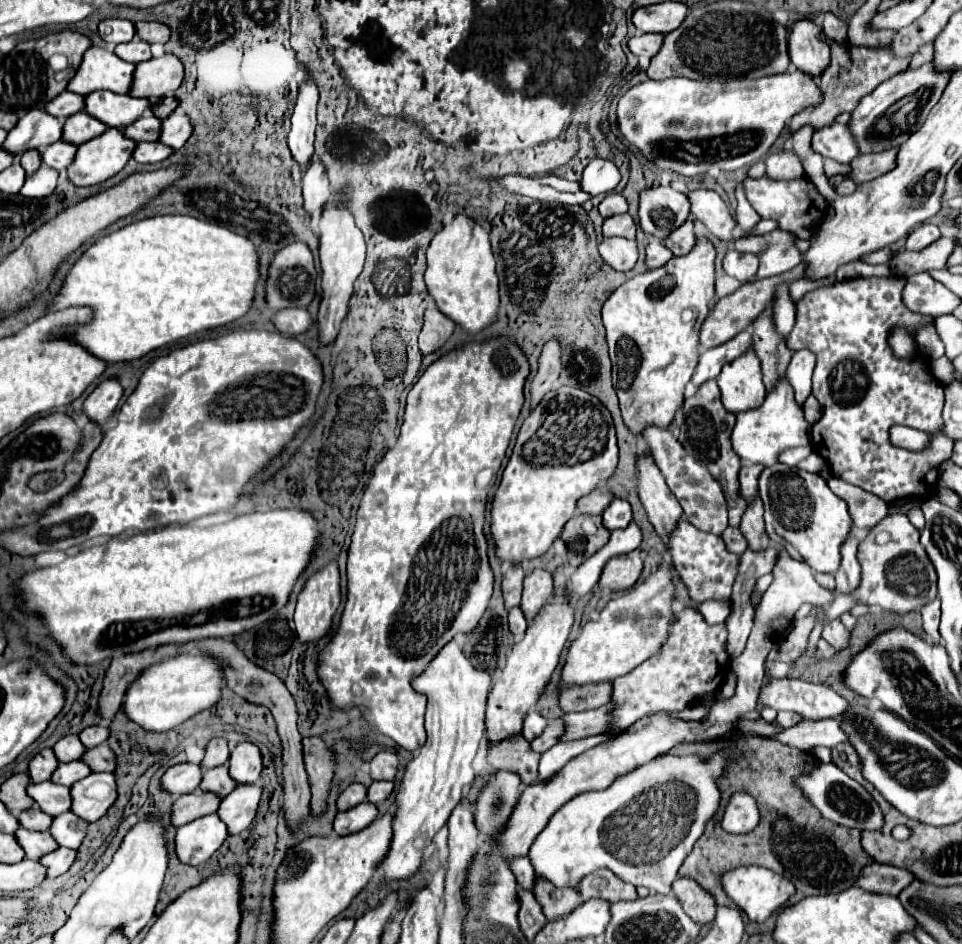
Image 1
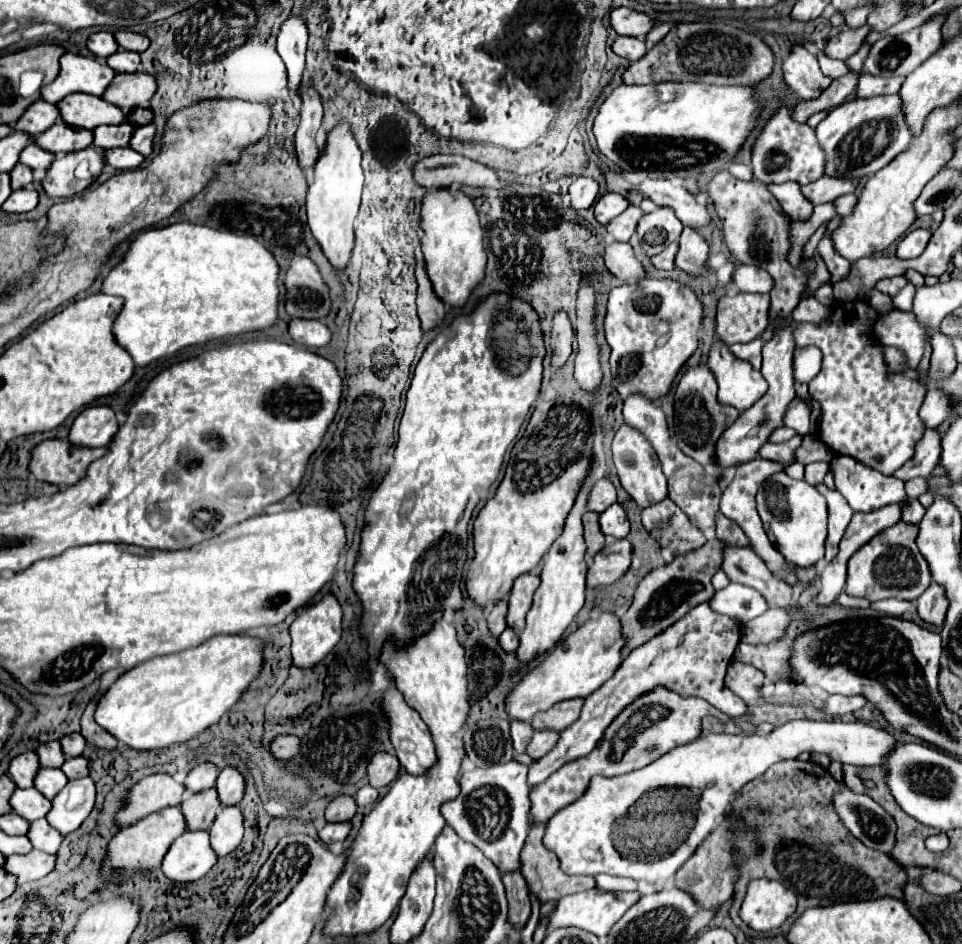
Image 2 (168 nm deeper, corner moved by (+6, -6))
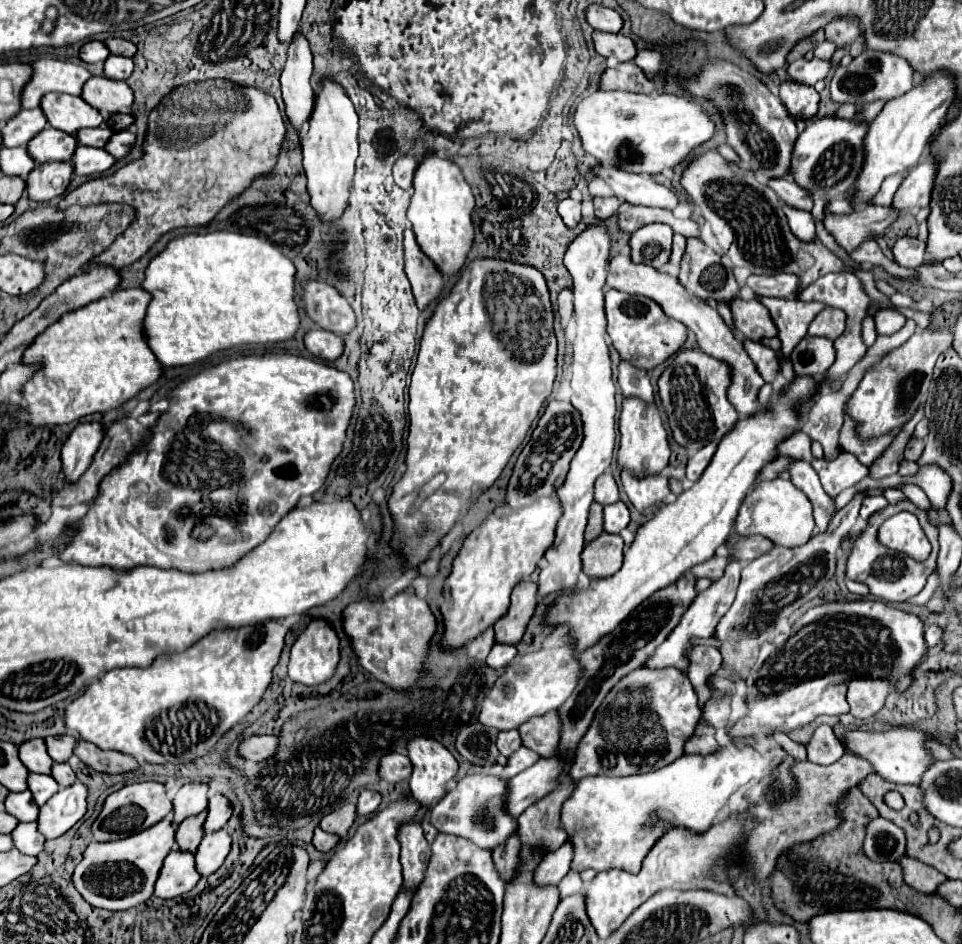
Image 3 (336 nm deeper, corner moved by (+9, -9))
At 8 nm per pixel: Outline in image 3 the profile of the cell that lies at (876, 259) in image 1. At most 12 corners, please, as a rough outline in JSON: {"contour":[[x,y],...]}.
{"contour":[[732,299],[734,329],[750,341],[776,337],[758,299]]}

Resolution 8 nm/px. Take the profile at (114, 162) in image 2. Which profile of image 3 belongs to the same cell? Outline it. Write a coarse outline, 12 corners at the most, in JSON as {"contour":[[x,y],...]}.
{"contour":[[76,147],[76,175],[102,175],[116,163],[106,149]]}

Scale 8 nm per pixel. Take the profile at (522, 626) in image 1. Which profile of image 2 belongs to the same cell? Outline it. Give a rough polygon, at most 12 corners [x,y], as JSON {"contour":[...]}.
{"contour":[[505,628],[499,646],[505,652],[515,652],[519,636],[513,628]]}

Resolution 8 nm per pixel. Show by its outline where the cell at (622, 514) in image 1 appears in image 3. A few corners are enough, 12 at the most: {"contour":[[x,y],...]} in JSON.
{"contour":[[622,501],[604,507],[604,531],[620,533],[630,521]]}

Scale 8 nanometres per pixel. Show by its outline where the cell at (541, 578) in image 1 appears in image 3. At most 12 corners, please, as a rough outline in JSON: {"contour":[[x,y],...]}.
{"contour":[[520,581],[496,623],[496,641],[518,643],[536,609],[536,583]]}

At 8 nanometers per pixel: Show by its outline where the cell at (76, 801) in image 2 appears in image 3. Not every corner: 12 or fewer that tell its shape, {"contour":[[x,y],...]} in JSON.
{"contour":[[76,781],[40,807],[46,839],[64,835],[86,813],[88,789]]}

